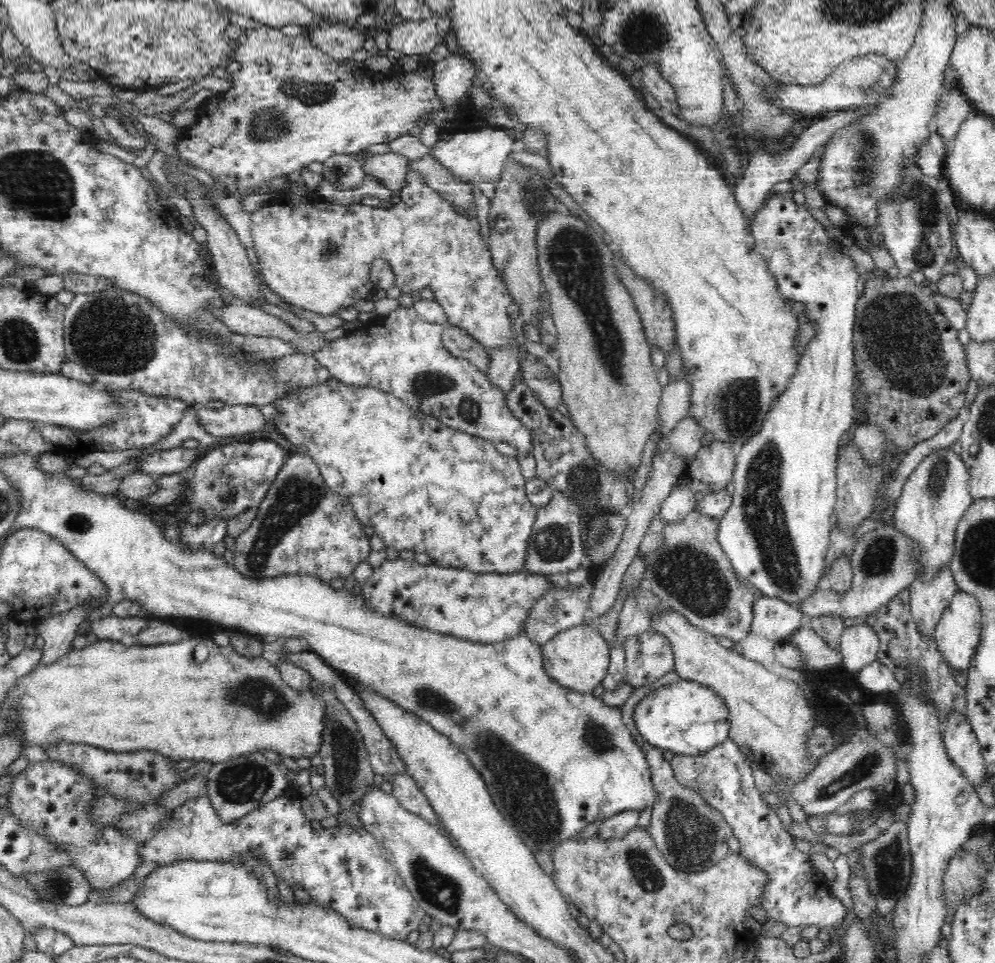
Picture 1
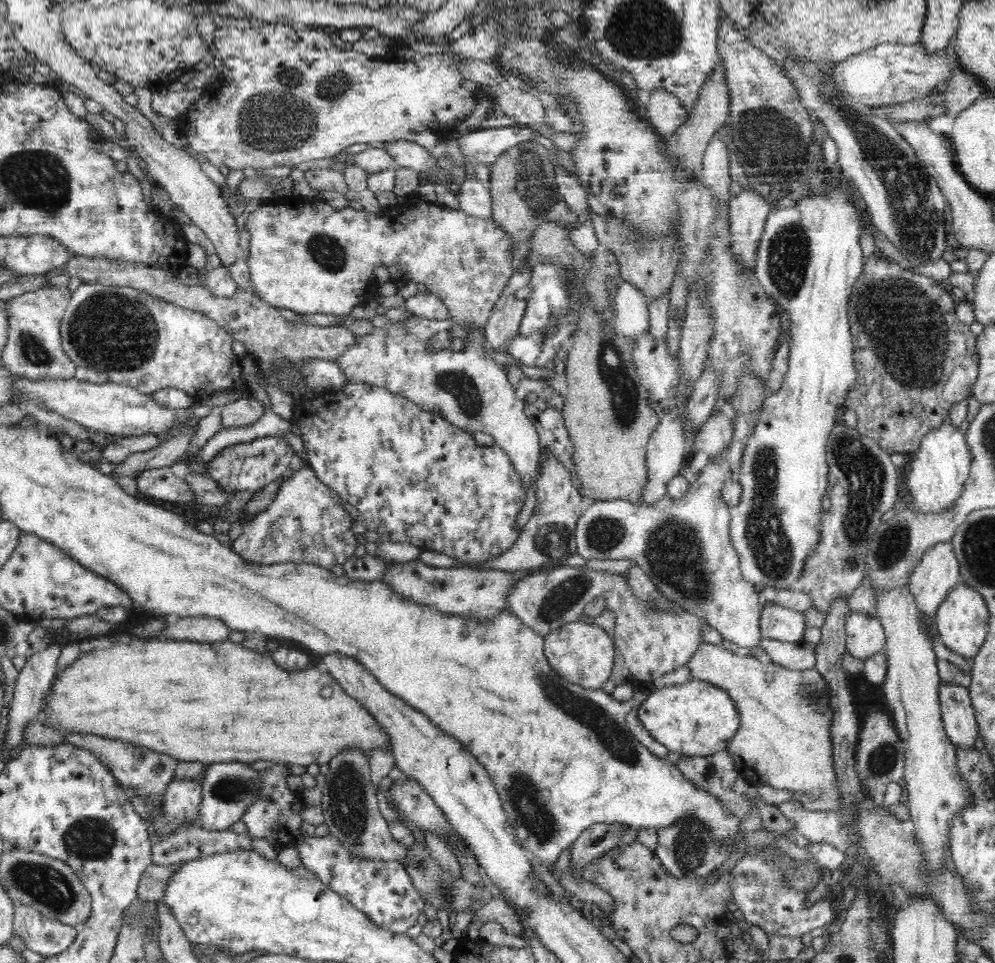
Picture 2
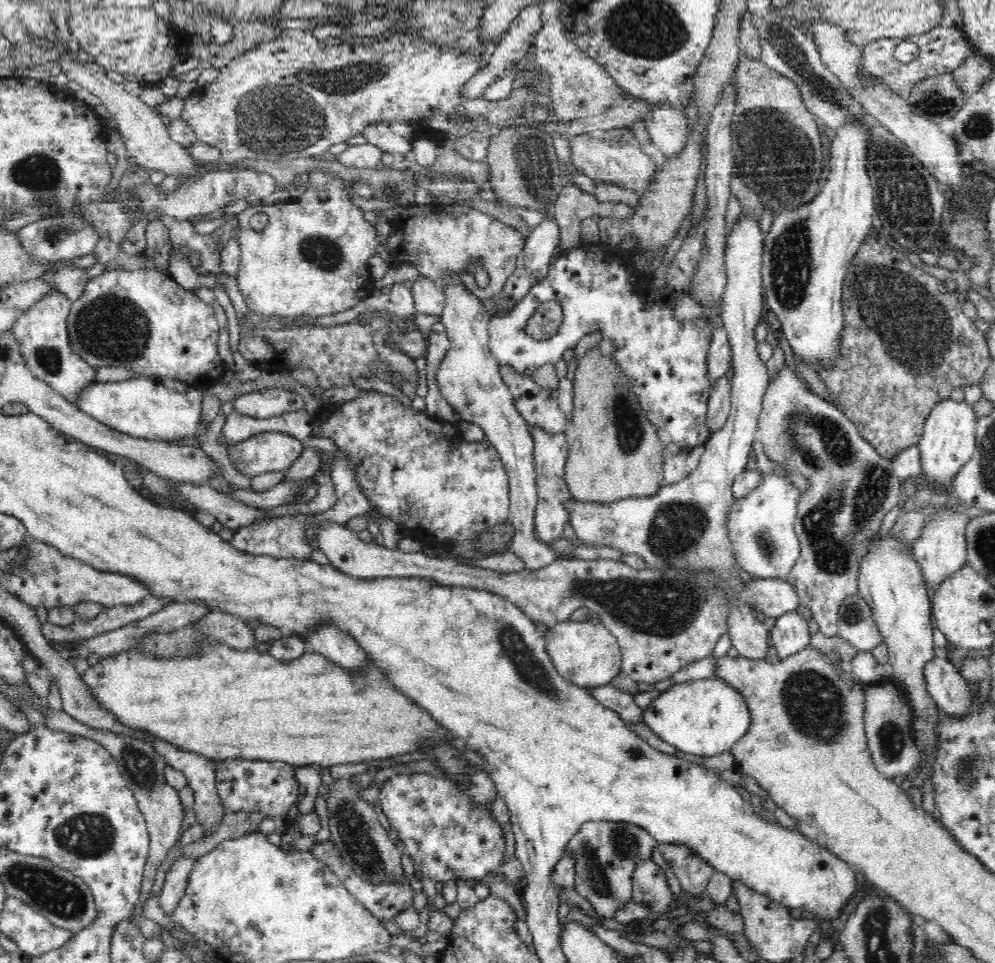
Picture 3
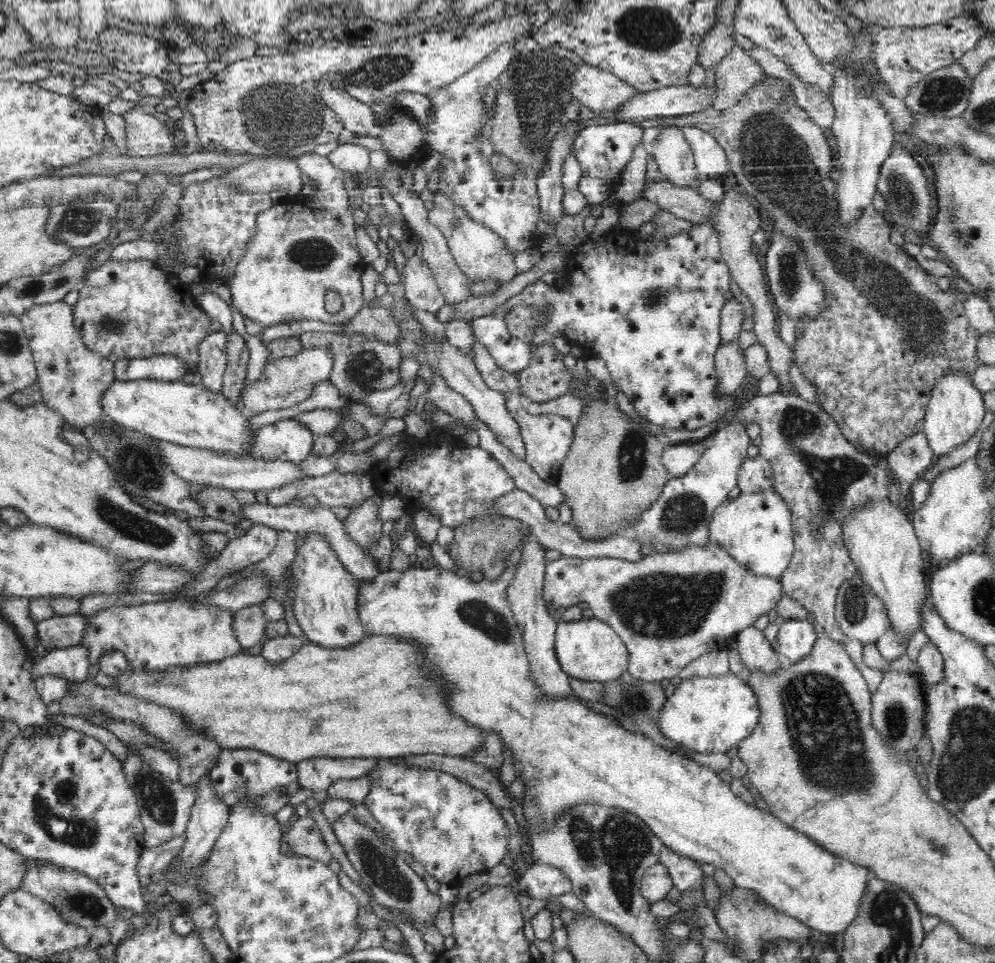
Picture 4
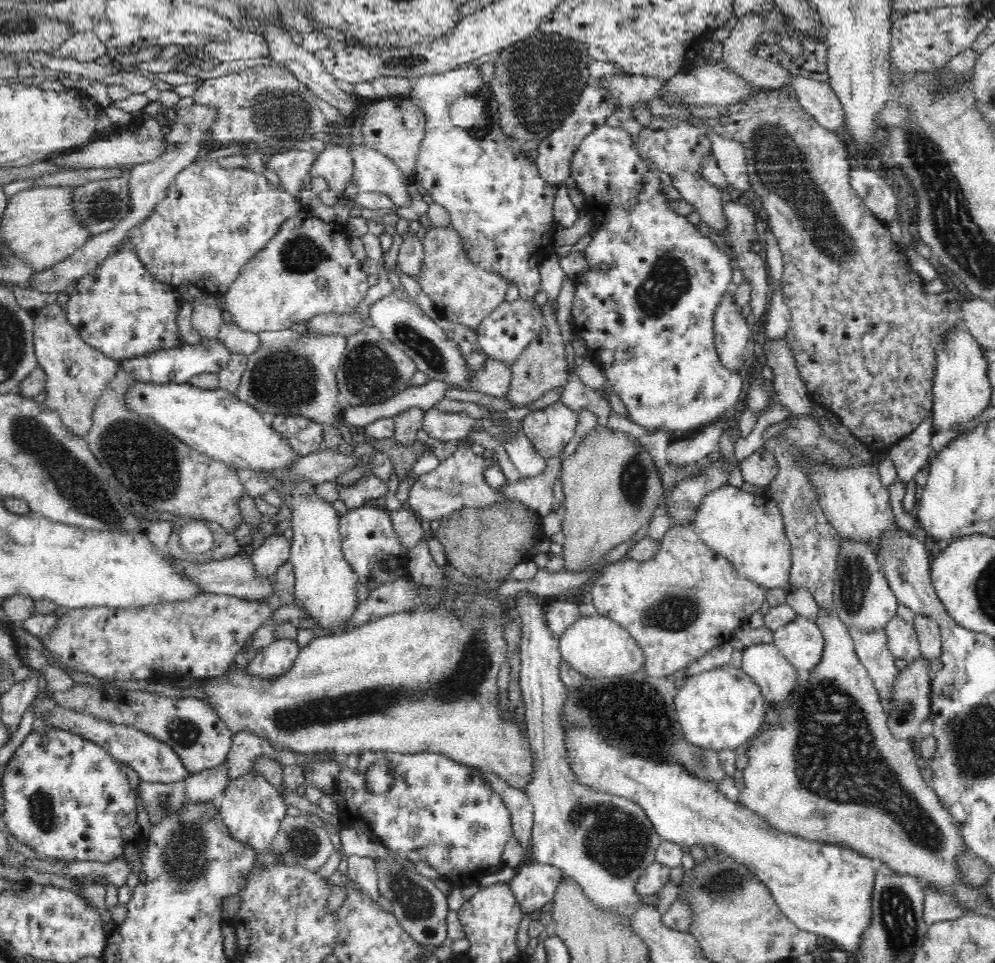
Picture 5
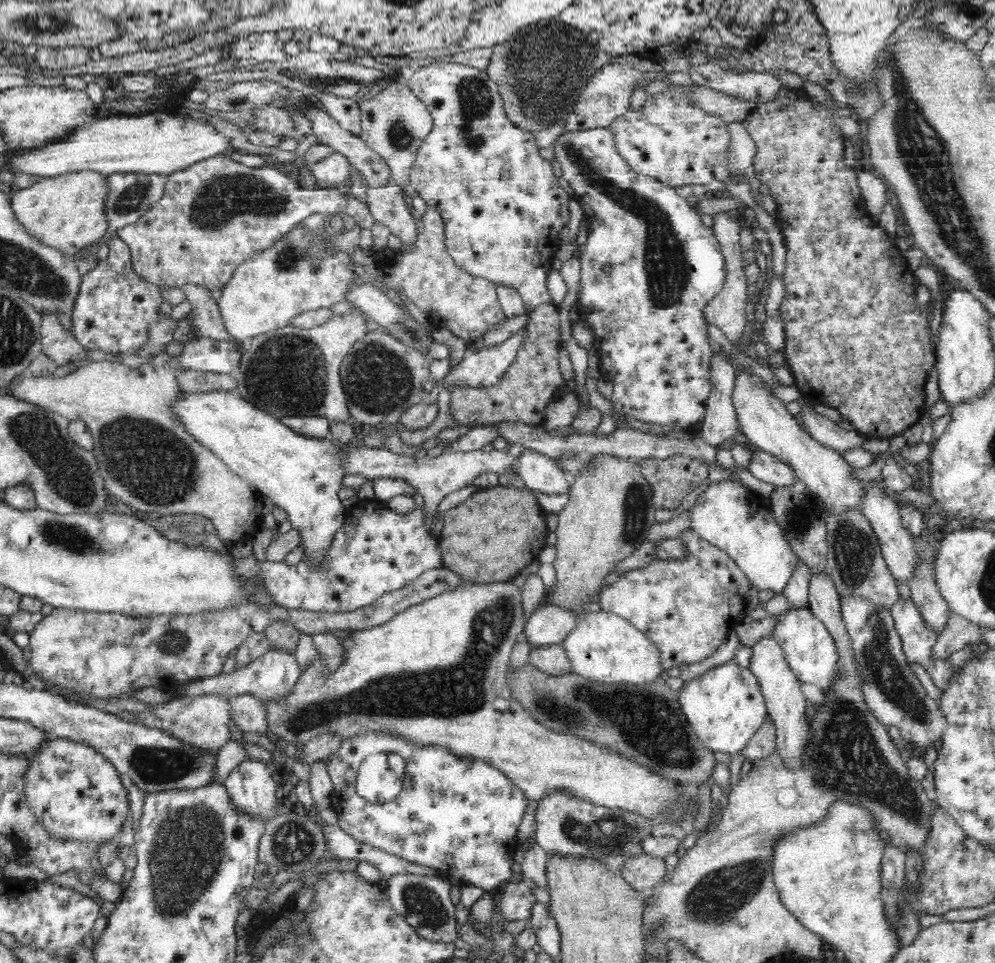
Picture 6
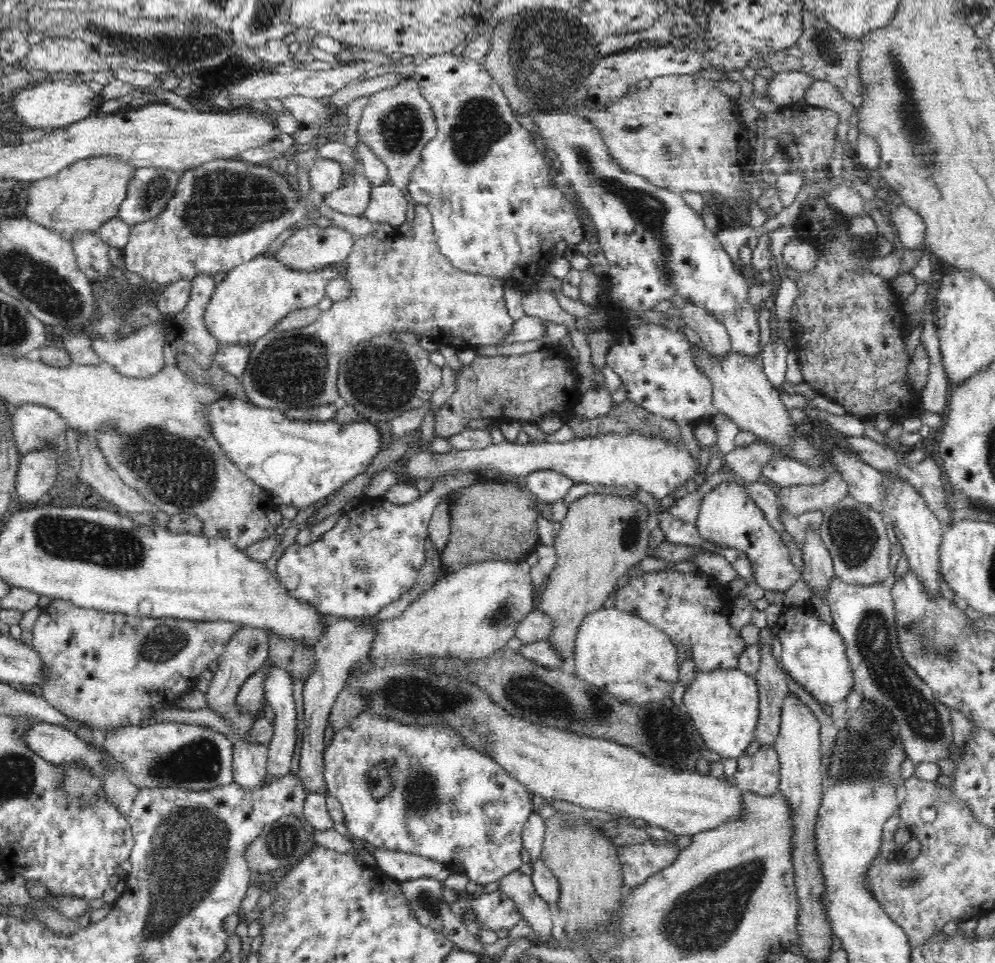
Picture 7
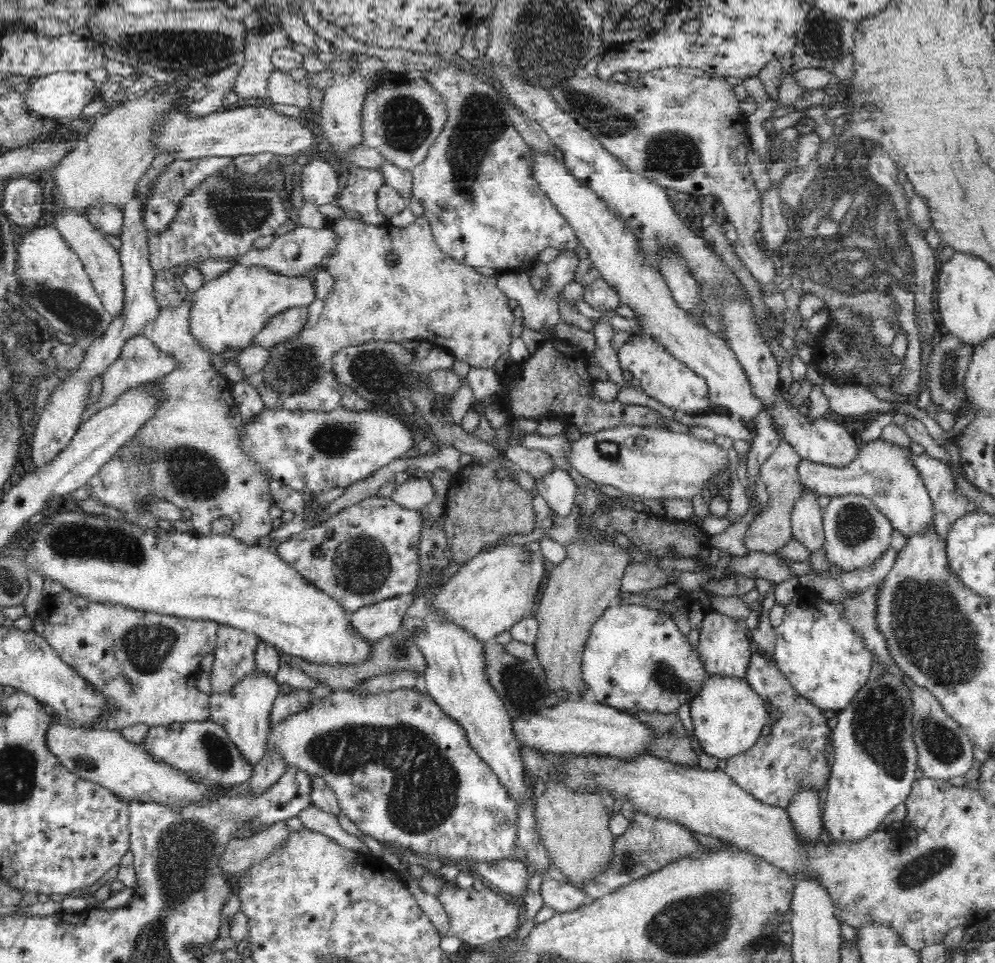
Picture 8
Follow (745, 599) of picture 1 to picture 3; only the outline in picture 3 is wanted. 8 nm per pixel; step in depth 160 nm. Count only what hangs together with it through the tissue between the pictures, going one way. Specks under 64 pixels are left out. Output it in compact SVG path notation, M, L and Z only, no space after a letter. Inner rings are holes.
M743 213L740 214L740 218L733 226L729 236L725 240L725 270L727 275L727 283L725 286L725 292L723 294L722 300L722 314L721 318L724 321L726 331L728 331L728 336L730 337L730 342L732 343L732 368L733 368L733 380L732 380L732 394L730 396L732 404L731 411L726 419L726 422L722 425L722 428L719 428L716 432L710 435L710 438L704 444L704 452L698 462L698 466L696 469L691 471L691 473L682 480L679 480L675 483L668 483L667 486L664 486L660 489L660 493L656 494L652 497L640 497L640 498L625 498L625 500L620 500L618 503L614 505L600 505L597 503L583 502L578 500L567 500L564 502L564 509L566 509L566 513L568 513L568 519L570 519L569 524L573 527L577 537L579 540L585 542L585 544L598 544L599 546L614 546L618 547L618 549L624 551L625 554L638 554L641 558L644 558L646 565L649 565L651 568L658 569L668 569L671 565L675 568L682 569L696 569L698 572L706 572L710 569L718 569L719 572L723 574L726 580L726 584L732 582L732 585L738 584L740 581L740 572L738 572L736 560L734 558L734 553L732 552L732 547L730 543L730 539L727 536L727 520L729 517L729 513L731 512L731 508L735 503L733 498L733 482L734 478L738 476L745 468L746 462L748 462L748 458L750 458L750 450L754 449L754 434L756 434L758 417L761 411L761 402L762 397L764 396L766 387L769 385L769 376L766 364L762 364L760 359L758 358L758 353L756 352L756 343L757 340L755 338L755 328L758 326L759 321L761 320L762 314L765 312L764 305L764 292L763 292L763 276L761 273L762 268L762 255L763 255L763 242L765 239L765 235L761 232L760 225L758 222L753 222L747 216L743 216ZM737 604L730 614L729 623L728 634L740 657L750 660L768 660L770 634L764 623L750 608Z

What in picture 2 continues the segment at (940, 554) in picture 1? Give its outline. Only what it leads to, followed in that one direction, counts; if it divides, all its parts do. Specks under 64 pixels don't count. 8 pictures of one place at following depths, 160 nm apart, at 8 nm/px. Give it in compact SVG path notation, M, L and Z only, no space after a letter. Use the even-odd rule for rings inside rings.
M950 418L944 419L925 434L908 468L906 484L910 495L905 503L915 502L917 508L921 508L923 512L948 510L954 504L954 499L962 492L971 462L972 455L966 441L966 433L964 434L964 430L960 430L960 425L955 425Z

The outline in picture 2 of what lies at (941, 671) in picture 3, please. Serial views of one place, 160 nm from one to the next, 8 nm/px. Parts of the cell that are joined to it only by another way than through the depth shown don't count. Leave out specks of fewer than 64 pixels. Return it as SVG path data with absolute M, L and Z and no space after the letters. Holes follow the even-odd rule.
M941 681L937 689L943 725L952 744L974 744L978 726L969 687Z

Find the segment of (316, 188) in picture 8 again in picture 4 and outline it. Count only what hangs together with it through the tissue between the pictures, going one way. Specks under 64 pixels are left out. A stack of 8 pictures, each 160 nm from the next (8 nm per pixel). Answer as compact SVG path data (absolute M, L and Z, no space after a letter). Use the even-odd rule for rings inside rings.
M354 143L340 144L327 157L334 168L347 174L358 175L370 166L370 150Z

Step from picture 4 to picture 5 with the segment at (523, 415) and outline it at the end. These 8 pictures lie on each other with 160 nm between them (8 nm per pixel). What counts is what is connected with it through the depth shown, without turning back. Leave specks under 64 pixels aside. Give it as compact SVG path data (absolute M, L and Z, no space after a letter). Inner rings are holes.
M489 357L481 367L467 370L463 386L469 391L502 397L511 383L511 364L496 357ZM560 400L548 405L541 411L532 412L522 420L525 436L530 439L538 452L551 459L556 455L565 455L565 446L574 436L578 424L578 413Z

